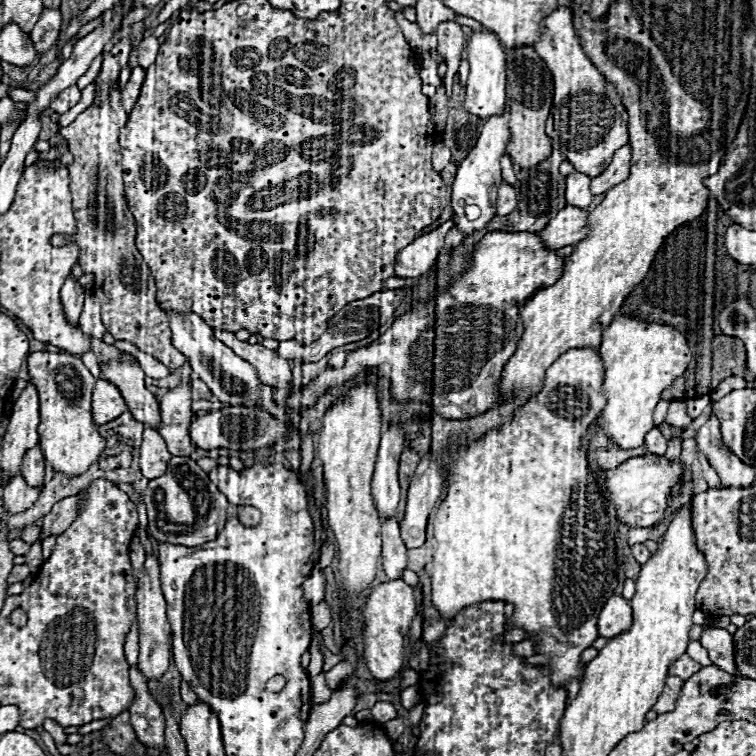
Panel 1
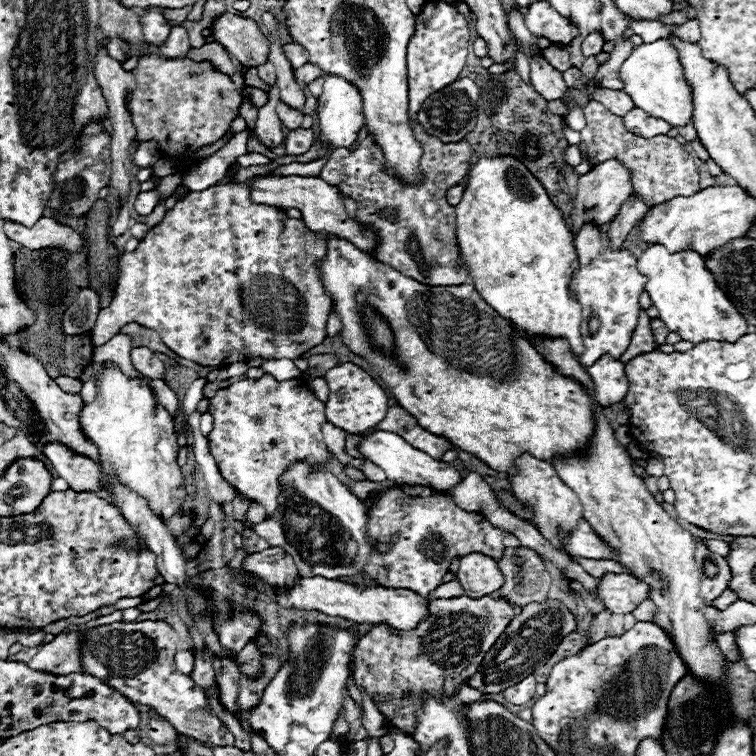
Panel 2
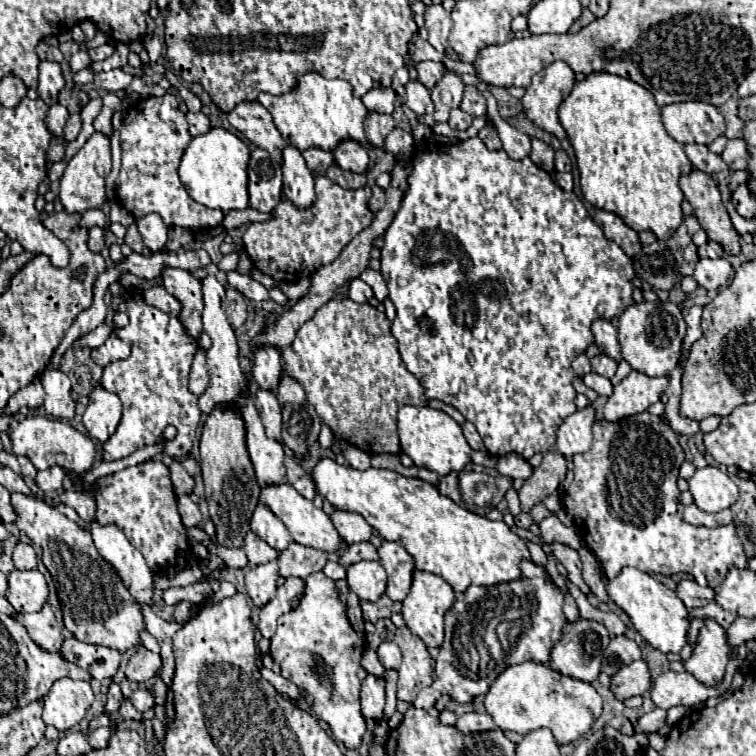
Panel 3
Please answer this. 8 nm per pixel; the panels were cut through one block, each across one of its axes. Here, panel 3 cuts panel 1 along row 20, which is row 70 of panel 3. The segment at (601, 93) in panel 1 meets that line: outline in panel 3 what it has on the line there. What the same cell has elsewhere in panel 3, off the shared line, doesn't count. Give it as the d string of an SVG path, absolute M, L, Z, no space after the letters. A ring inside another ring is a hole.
M562 60L540 70L532 78L532 84L526 88L526 94L522 98L528 120L562 140L566 136L566 130L558 120L558 106L572 92L574 82L576 78L572 68Z

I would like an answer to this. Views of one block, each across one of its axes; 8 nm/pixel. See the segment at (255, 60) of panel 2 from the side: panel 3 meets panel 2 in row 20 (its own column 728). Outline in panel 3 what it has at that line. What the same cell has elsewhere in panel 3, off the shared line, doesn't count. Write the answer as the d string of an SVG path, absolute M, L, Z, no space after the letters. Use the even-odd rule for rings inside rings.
M694 168L688 176L680 178L680 188L708 238L718 242L728 254L740 254L740 234L730 222L712 176Z

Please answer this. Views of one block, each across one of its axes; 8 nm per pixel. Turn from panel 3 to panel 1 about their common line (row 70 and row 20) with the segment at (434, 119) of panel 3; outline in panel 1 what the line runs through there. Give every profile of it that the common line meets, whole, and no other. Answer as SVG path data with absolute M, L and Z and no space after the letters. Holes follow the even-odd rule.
M446 20L446 22L442 22L438 26L436 38L438 38L438 54L448 64L448 76L445 76L444 85L448 100L450 100L454 74L458 72L458 66L460 66L460 60L462 60L462 52L466 48L466 34L462 32L462 26L458 22Z

